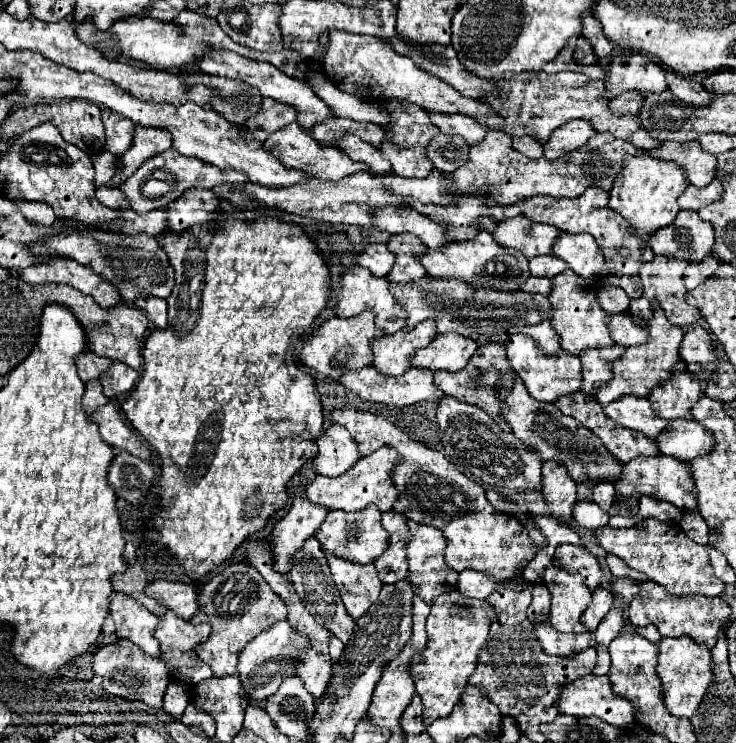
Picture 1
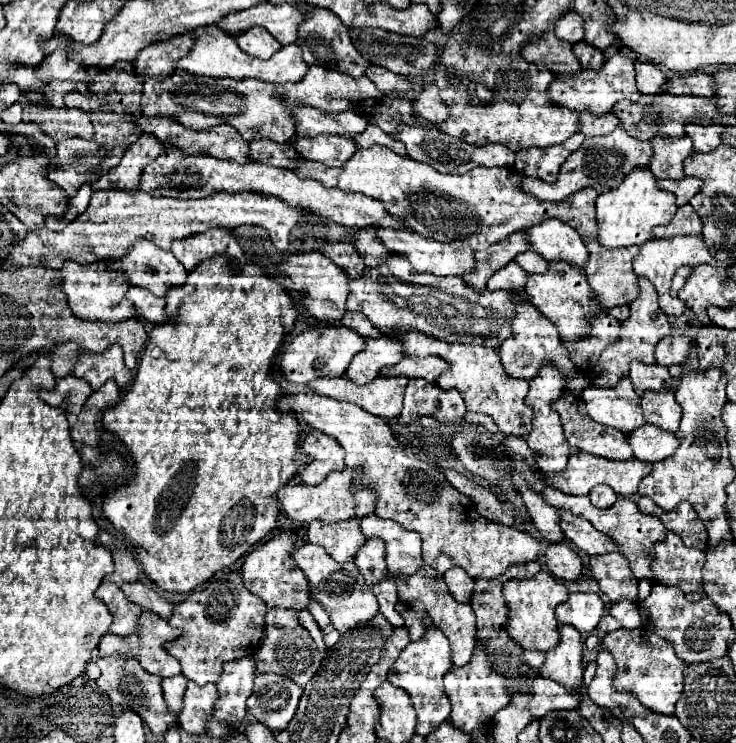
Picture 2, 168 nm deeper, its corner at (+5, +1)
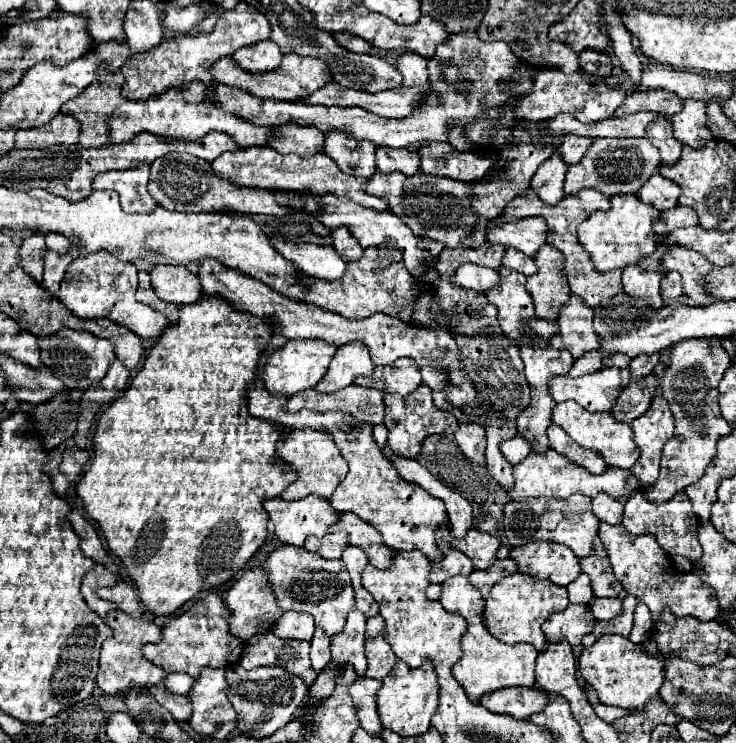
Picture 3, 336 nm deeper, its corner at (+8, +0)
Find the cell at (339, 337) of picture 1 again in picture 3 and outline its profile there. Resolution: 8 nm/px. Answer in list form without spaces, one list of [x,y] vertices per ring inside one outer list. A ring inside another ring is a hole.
[[[289,340],[283,348],[275,350],[269,356],[269,360],[267,360],[265,368],[263,368],[265,390],[289,398],[289,396],[293,396],[297,392],[315,388],[317,382],[327,372],[335,350],[337,350],[337,346],[331,346],[331,344],[323,342],[323,340]]]

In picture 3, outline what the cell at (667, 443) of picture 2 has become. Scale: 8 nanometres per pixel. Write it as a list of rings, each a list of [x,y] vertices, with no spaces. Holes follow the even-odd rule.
[[[561,402],[553,408],[553,424],[561,426],[579,446],[597,452],[611,468],[631,468],[639,460],[637,446],[629,424],[621,424],[609,416],[609,412],[587,412],[577,402]]]

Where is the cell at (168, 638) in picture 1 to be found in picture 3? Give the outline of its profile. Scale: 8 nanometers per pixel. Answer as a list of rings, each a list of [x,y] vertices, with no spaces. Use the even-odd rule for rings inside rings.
[[[111,610],[105,618],[105,624],[113,630],[113,636],[105,640],[101,646],[101,656],[99,656],[99,674],[97,674],[97,686],[111,696],[121,696],[125,690],[133,686],[147,686],[147,684],[159,684],[165,678],[165,672],[155,666],[153,662],[145,660],[141,656],[141,646],[147,642],[157,642],[161,640],[161,628],[157,628],[151,622],[143,622],[131,616],[125,616],[119,610]]]

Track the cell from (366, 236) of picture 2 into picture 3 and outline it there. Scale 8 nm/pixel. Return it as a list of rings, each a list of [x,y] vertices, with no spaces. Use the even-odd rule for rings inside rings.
[[[337,228],[337,230],[331,230],[331,238],[333,238],[333,248],[337,250],[337,254],[345,260],[345,262],[351,262],[351,260],[357,260],[363,252],[363,248],[359,246],[359,242],[349,236],[349,230],[347,228]]]

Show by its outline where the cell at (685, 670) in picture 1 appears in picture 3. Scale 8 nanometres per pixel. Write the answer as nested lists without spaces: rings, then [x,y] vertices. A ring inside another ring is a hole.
[[[605,634],[593,646],[585,648],[577,658],[577,668],[583,680],[597,692],[601,704],[629,710],[643,708],[653,696],[657,696],[665,680],[663,656],[647,656],[639,644],[617,634]]]

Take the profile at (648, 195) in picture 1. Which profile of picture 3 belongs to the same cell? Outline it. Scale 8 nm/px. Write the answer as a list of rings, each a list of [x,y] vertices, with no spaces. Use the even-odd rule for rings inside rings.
[[[633,194],[613,196],[611,210],[595,212],[591,218],[579,224],[577,240],[583,244],[583,248],[593,260],[593,266],[599,272],[611,272],[617,268],[625,268],[629,264],[637,264],[641,258],[655,252],[657,244],[655,244],[653,220],[657,220],[659,214],[661,212],[657,212],[657,208],[641,202]]]

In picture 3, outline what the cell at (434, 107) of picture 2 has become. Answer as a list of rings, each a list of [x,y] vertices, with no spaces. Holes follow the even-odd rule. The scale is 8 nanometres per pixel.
[[[405,52],[397,60],[397,68],[403,74],[403,86],[425,86],[427,84],[427,60],[413,54]]]

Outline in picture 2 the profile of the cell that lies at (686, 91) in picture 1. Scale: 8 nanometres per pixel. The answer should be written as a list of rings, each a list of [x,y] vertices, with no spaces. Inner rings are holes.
[[[636,61],[636,85],[642,93],[662,93],[668,77],[652,63]]]

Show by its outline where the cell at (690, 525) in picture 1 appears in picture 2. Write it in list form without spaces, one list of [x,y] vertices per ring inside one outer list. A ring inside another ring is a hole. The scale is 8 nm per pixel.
[[[640,497],[636,504],[645,514],[656,515],[656,517],[664,523],[664,527],[666,527],[668,531],[678,533],[688,547],[706,549],[706,545],[708,545],[708,535],[706,535],[704,523],[698,519],[696,511],[694,511],[694,507],[692,507],[690,503],[684,501],[684,503],[680,503],[680,505],[678,505],[676,509],[672,509],[672,511],[660,509],[660,507],[654,505],[648,497]]]

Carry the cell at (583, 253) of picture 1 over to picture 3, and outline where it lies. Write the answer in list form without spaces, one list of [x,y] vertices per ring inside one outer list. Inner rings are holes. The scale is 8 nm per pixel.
[[[523,218],[515,222],[497,222],[489,220],[487,228],[487,242],[489,244],[501,244],[501,246],[511,246],[523,252],[525,256],[535,256],[539,246],[545,244],[547,238],[547,224],[543,218]]]

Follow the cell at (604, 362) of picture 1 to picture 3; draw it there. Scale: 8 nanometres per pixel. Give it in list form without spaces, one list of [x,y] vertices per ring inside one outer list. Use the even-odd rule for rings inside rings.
[[[571,294],[561,308],[557,324],[561,334],[551,340],[553,348],[569,350],[573,358],[581,358],[599,346],[599,338],[593,332],[593,310],[577,294]]]

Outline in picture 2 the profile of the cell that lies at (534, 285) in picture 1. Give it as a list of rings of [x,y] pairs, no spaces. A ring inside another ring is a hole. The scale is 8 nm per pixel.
[[[508,263],[506,267],[502,267],[500,271],[496,271],[490,279],[488,279],[488,289],[496,291],[496,289],[508,289],[508,291],[524,291],[524,283],[528,281],[528,273],[524,273],[524,269],[520,269],[516,263]]]

